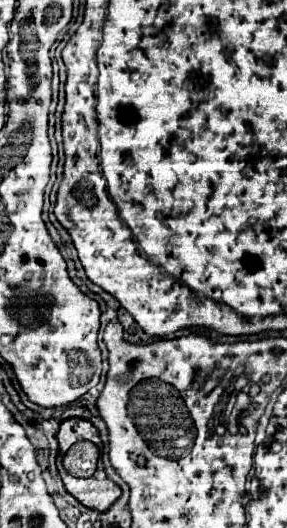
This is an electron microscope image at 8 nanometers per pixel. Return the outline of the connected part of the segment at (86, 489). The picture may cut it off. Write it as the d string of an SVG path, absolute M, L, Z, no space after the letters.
M60 466L60 476L66 490L86 508L102 512L110 508L120 496L120 486L106 478L104 468L98 468L98 478L74 478Z

